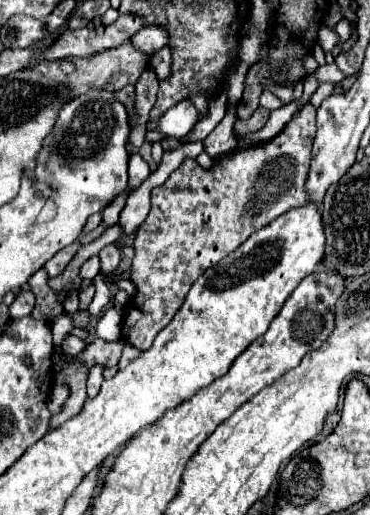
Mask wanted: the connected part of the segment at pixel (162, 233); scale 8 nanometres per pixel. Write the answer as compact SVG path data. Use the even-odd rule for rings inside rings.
M306 103L270 141L232 149L228 155L216 157L210 169L200 167L194 157L188 157L172 171L164 185L152 189L152 209L134 235L132 283L136 285L136 293L124 311L122 337L116 343L92 339L74 361L90 371L94 365L114 367L126 345L138 347L140 351L150 349L154 337L182 307L190 285L208 267L218 265L252 233L282 213L302 205L306 201L304 185L310 169L314 133L316 107ZM132 309L136 309L136 327L128 321Z

